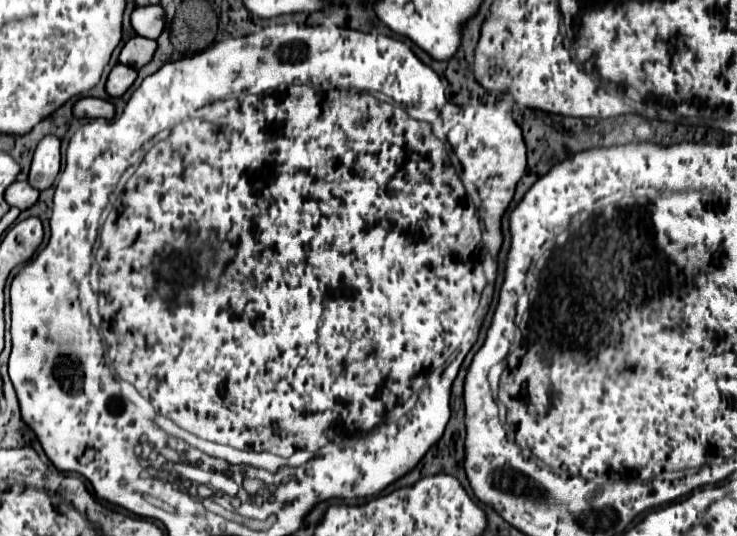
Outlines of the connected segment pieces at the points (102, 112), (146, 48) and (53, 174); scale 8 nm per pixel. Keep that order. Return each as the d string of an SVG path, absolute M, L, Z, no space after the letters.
M79 98L73 104L75 118L105 118L111 120L115 114L115 106L101 98Z
M133 36L121 50L119 54L119 62L125 64L125 66L131 66L135 70L139 70L141 66L145 66L153 52L157 48L157 42L155 40L149 40L149 38L143 38L143 36Z
M49 134L37 144L29 172L29 184L33 184L37 190L49 188L59 174L59 166L61 166L59 138Z

